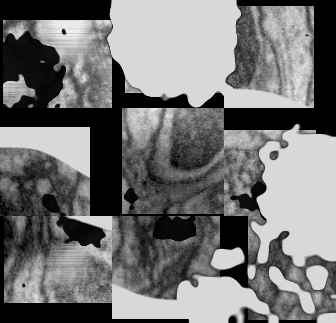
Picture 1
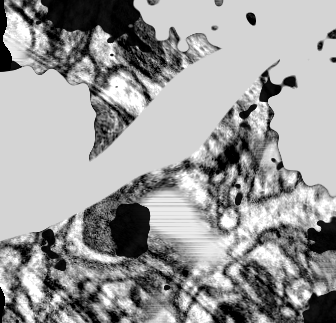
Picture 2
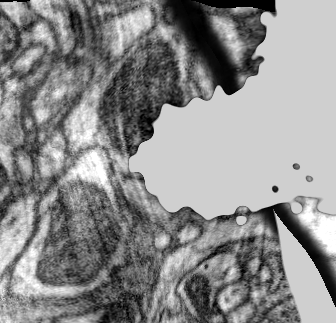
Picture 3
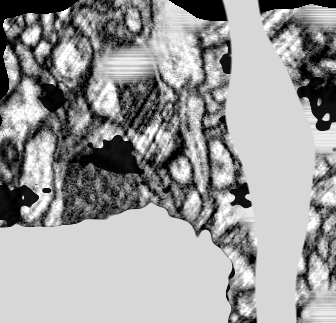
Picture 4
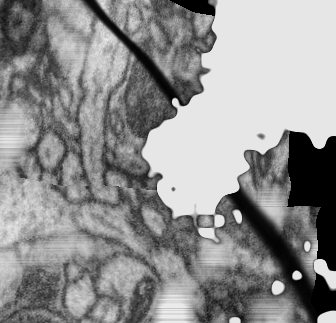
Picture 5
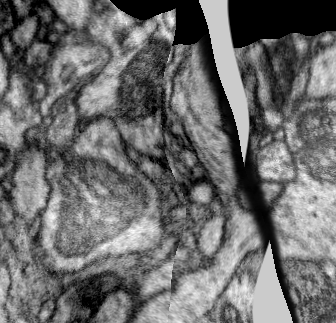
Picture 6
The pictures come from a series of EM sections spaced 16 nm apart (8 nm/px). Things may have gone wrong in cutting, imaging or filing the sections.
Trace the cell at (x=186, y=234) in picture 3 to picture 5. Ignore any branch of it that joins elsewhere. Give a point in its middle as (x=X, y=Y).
(x=155, y=221)

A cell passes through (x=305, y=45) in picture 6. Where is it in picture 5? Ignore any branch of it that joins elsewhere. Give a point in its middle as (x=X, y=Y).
(x=1, y=1)

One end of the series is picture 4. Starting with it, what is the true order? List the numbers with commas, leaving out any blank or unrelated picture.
4, 5, 6, 1, 2, 3

